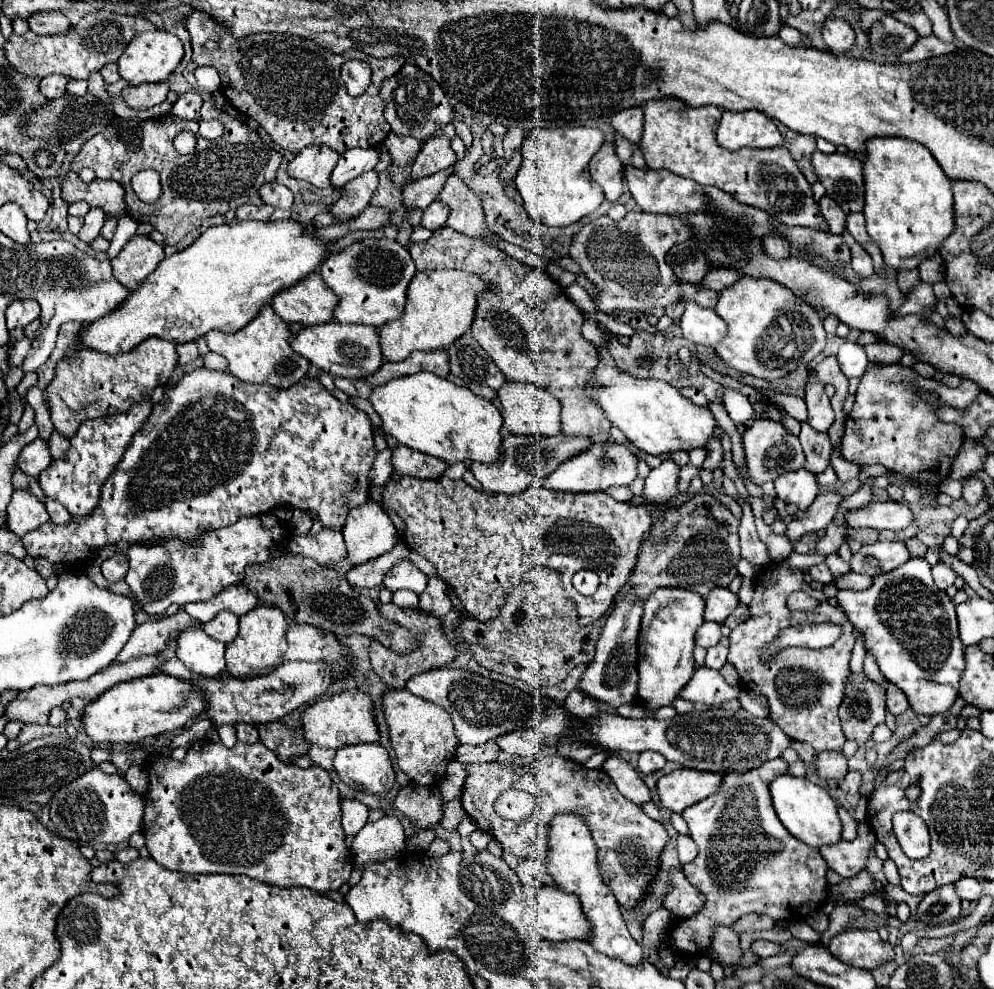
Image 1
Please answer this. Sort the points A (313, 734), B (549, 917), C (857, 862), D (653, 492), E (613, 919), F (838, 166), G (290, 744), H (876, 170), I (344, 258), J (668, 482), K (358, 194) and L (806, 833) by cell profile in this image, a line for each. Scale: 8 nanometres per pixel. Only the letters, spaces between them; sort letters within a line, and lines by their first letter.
A
B
C
D J
E
F
G
H
I
K
L

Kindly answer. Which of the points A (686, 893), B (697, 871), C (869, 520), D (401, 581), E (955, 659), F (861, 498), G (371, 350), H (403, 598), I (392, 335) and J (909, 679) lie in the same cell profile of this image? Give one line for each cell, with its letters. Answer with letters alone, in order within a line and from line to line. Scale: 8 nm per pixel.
A
B
C
D
E J
F
G
H
I

